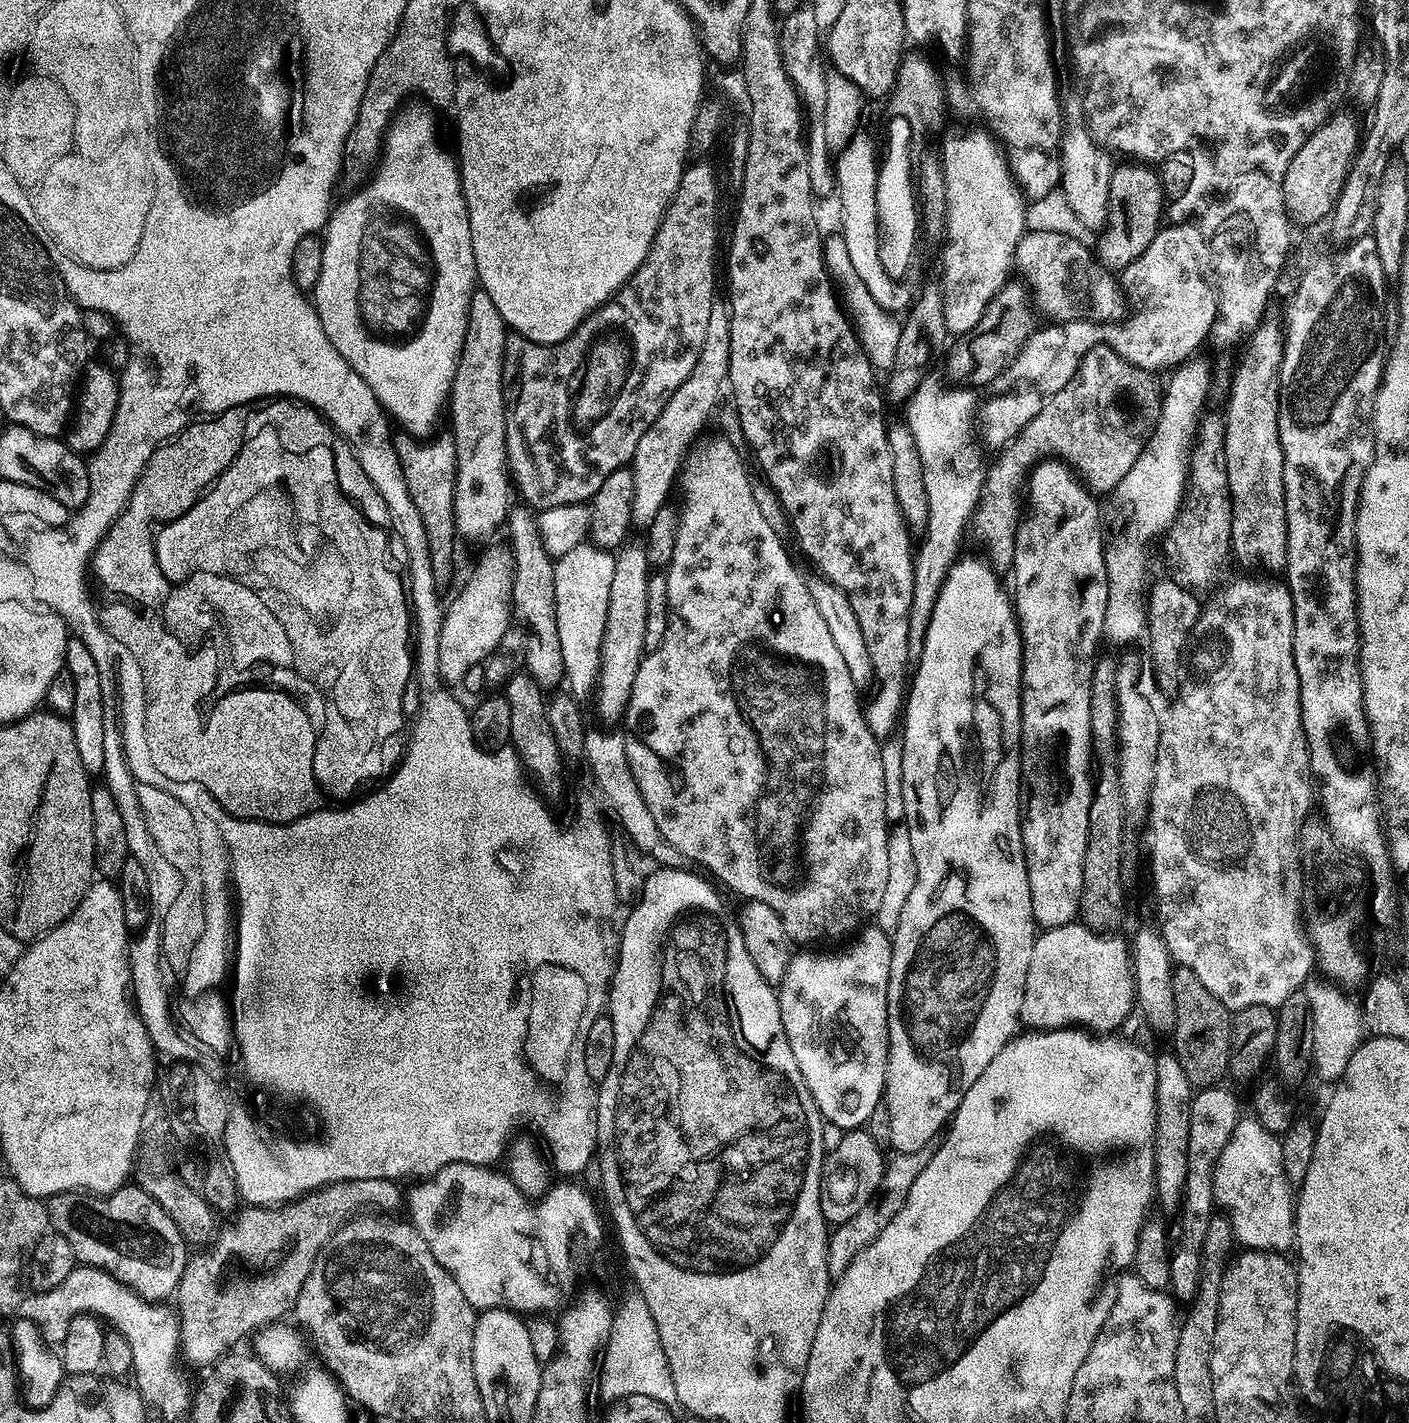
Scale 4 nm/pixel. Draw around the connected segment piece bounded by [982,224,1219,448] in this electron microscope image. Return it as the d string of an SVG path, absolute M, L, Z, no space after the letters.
M1186 224L1163 227L1150 242L1150 246L1121 271L1120 284L1124 289L1125 297L1131 307L1137 306L1133 315L1131 313L1125 320L1115 324L1094 323L1092 320L1057 321L1049 323L1046 328L1039 327L1032 333L1031 338L1019 351L1018 358L996 380L994 390L1001 394L1000 398L992 399L988 404L988 411L985 414L983 411L982 430L983 433L985 430L992 445L1002 448L1015 440L1017 434L1037 416L1039 410L1042 410L1045 402L1066 386L1081 364L1082 357L1094 345L1108 344L1132 365L1151 372L1158 372L1158 369L1170 370L1197 353L1195 351L1207 336L1211 335L1215 327L1219 308L1215 287L1209 279L1205 280L1201 270L1190 259L1188 227L1190 226Z

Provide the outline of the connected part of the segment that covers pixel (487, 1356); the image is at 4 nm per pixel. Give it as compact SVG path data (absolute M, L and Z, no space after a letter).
M506 1308L481 1311L476 1318L472 1357L478 1384L492 1392L492 1400L532 1400L538 1406L544 1378L542 1361L534 1354L527 1323L517 1313Z

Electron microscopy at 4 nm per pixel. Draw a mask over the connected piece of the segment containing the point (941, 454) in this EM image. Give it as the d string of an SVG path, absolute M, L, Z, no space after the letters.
M924 382L906 401L906 408L908 408L906 423L910 434L914 434L914 446L918 446L918 458L922 458L922 474L926 478L926 502L928 503L928 524L922 529L924 541L921 544L919 541L912 561L914 598L908 611L908 621L910 622L908 646L912 650L918 650L924 644L926 626L934 608L938 590L942 586L946 574L961 555L960 543L964 540L964 527L967 524L969 527L970 521L973 519L976 503L980 501L984 486L986 459L984 460L984 452L980 449L979 442L976 441L976 430L978 434L977 393L968 386L956 387L960 388L943 388L940 384Z

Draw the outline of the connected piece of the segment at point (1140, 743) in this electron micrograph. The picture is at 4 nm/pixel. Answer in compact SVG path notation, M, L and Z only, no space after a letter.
M1128 652L1119 659L1116 669L1116 697L1118 698L1118 734L1120 735L1120 789L1124 814L1129 829L1137 826L1148 808L1148 799L1154 786L1154 770L1158 754L1161 717L1156 717L1152 709L1152 700L1158 696L1154 687L1154 677L1146 670L1146 664L1140 661L1136 652Z

